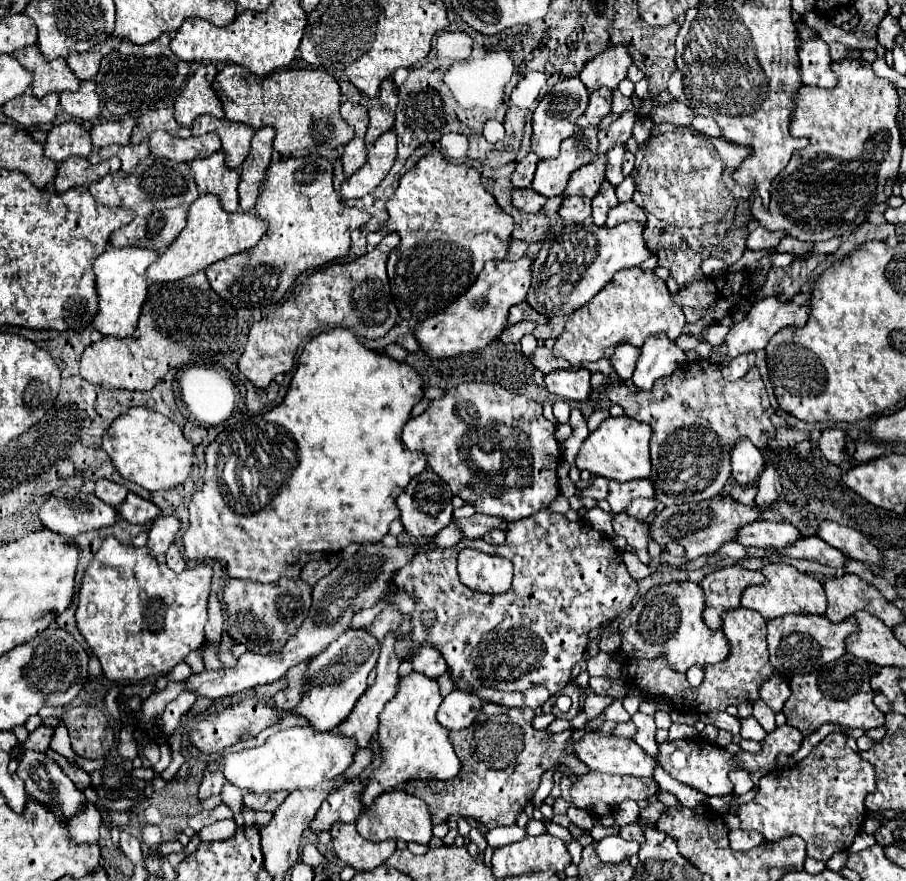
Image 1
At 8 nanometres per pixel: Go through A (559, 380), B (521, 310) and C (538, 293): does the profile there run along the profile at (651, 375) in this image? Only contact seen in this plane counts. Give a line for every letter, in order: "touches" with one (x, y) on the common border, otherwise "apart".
A: apart
B: apart
C: apart

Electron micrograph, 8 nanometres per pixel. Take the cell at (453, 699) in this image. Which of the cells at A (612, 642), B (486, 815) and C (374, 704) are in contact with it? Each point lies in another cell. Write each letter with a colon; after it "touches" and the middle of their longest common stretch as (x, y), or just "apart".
A: apart
B: touches (472, 721)
C: apart

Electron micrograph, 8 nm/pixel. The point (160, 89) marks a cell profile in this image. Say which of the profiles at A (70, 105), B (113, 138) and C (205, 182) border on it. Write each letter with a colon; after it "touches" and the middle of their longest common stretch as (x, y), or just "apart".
A: touches (96, 93)
B: touches (125, 117)
C: apart

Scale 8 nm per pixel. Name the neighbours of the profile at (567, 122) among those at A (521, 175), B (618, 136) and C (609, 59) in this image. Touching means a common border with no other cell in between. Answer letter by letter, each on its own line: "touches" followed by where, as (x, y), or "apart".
A: touches (536, 154)
B: apart
C: touches (583, 83)

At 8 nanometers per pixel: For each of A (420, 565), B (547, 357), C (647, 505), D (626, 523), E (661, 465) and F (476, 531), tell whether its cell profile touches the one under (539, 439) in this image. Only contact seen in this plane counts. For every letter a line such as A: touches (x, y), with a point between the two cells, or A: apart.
A: touches (529, 516)
B: apart
C: apart
D: apart
E: apart
F: touches (493, 515)

